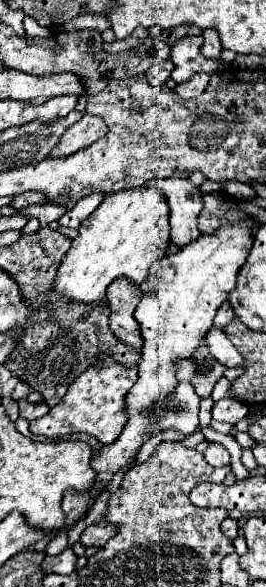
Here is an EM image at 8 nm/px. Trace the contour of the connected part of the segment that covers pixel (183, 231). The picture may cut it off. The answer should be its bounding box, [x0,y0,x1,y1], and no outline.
[152,171,204,247]

